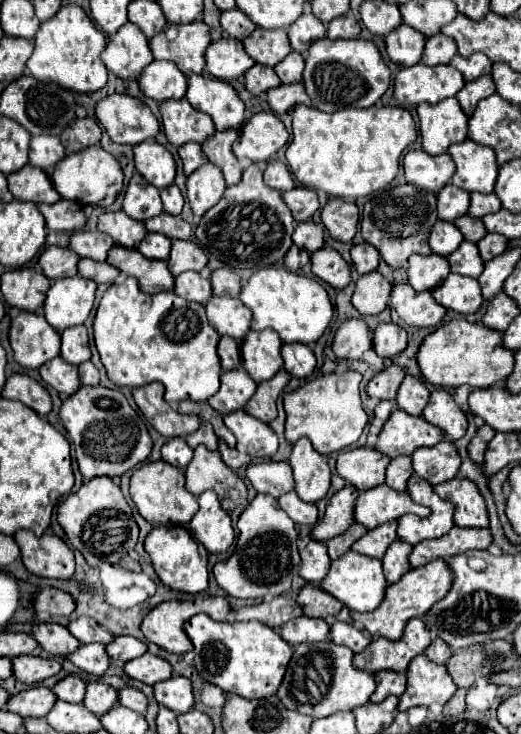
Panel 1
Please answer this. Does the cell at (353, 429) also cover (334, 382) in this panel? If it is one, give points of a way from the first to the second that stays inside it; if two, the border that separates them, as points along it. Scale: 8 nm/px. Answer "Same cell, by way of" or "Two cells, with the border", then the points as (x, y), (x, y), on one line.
Same cell, by way of (335, 403)

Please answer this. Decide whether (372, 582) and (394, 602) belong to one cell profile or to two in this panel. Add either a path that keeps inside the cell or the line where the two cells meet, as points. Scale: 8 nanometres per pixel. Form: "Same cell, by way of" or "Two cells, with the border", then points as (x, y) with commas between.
Two cells, with the border (350, 611), (358, 611), (361, 613), (374, 611), (383, 602), (388, 584)

